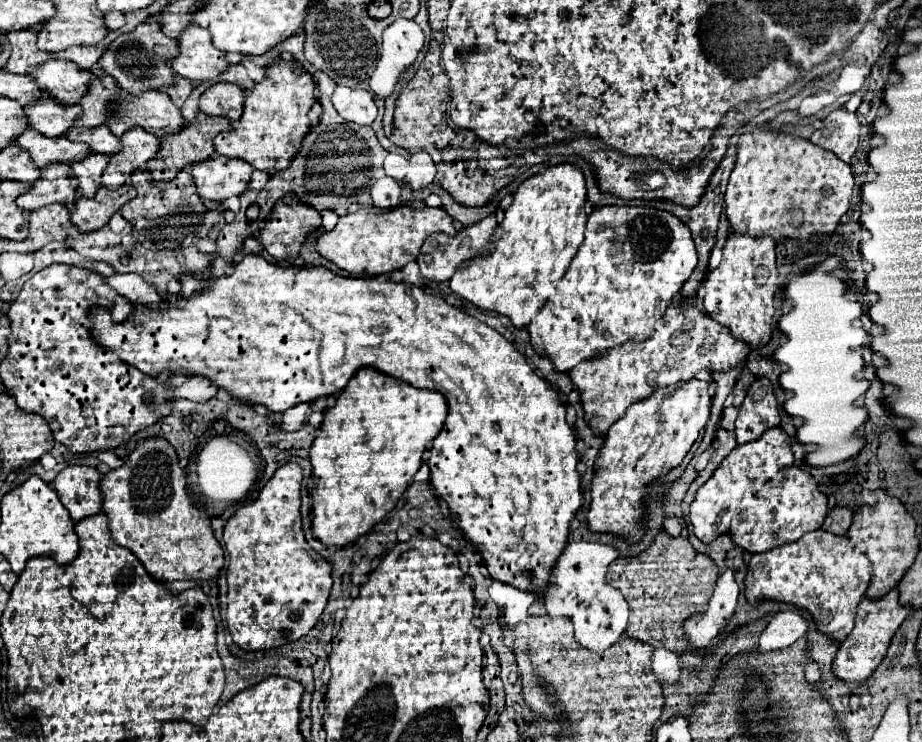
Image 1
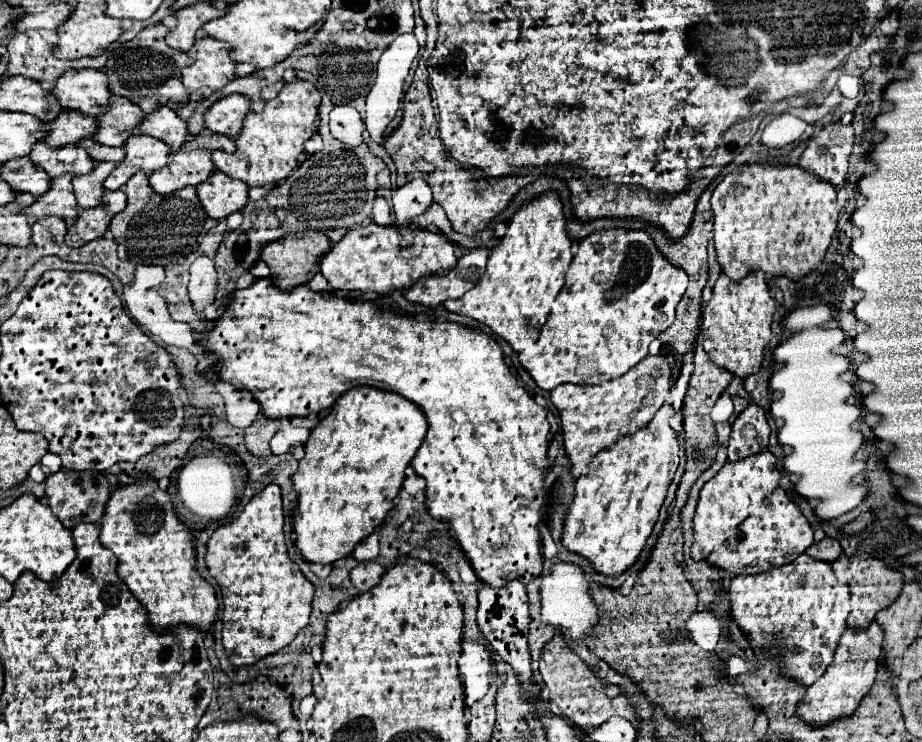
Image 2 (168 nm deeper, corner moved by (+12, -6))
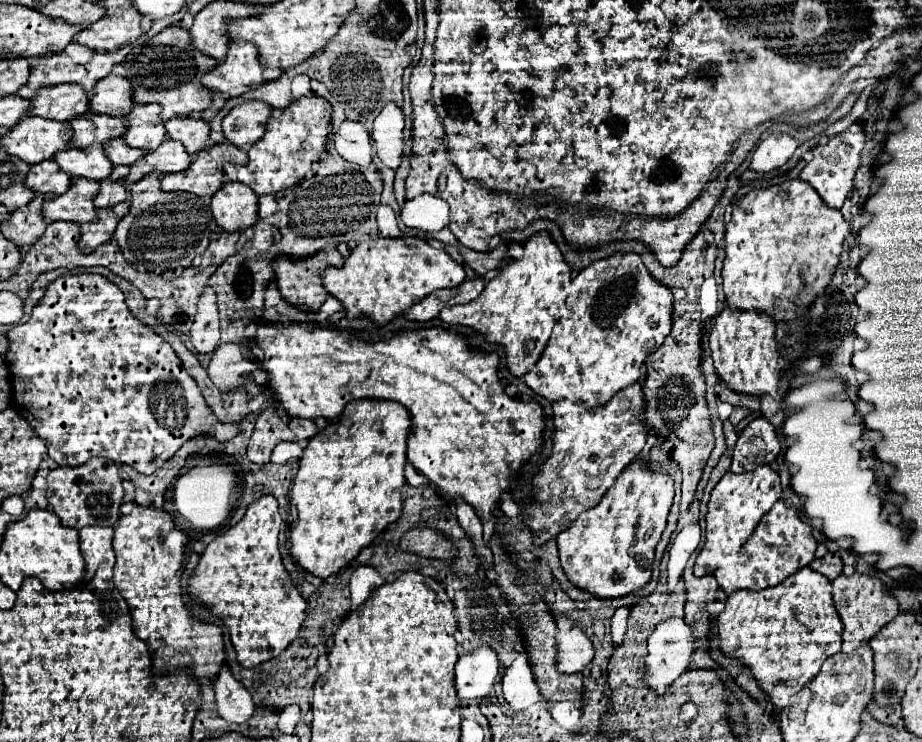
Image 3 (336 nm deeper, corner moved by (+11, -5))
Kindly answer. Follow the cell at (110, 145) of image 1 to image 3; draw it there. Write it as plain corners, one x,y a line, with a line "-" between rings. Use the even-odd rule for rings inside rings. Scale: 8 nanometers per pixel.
114,138
114,140
106,142
106,144
104,144
104,150
106,150
106,156
110,158
110,162
112,162
114,166
116,166
116,164
126,164
126,166
130,166
132,162
140,160
140,158
146,154
146,150
132,148
132,146
128,146
122,138

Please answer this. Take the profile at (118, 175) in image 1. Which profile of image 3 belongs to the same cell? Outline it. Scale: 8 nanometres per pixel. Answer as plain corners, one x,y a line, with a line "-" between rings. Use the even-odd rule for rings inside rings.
164,140
158,150
148,152
144,158
140,158
138,162
134,162
130,166
130,174
124,180
124,184
134,184
140,178
148,176
154,170
160,170
162,174
170,174
170,172
180,172
186,170
190,166
194,156
188,156
188,152
184,150
182,142
174,142
174,140

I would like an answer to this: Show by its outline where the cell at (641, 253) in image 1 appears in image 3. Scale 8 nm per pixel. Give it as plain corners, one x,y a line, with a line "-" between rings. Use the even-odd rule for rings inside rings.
616,254
616,256
608,258
608,260
598,260
598,262
590,264
588,268
584,268
584,270
572,280
572,292
570,292
570,296
564,300
564,304
562,304
560,310
558,310
558,322
556,322
556,326
554,326
554,330
552,330
550,342
548,342
544,354
540,356
540,360
536,362
536,366
528,372
528,376
524,376
524,382
526,382
538,396
544,396
544,398
550,400
550,402
556,402
556,400
572,400
572,402
580,402
580,404
588,406
590,410
600,408
600,406
604,406
606,402
610,402
616,392
624,390
626,386
634,384
634,382
640,378
640,366
642,366
644,360
652,354
652,350
658,350
658,348
662,346
662,342
664,342
664,338
670,334
670,330
672,330
672,290
666,288
666,286
662,286
660,282
656,282
656,280
648,274
648,270
646,270
646,266
642,264
642,258
640,258
638,254

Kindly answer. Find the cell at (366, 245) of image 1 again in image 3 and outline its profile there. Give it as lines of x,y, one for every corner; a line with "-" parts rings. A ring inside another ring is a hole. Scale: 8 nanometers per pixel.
370,238
352,250
342,268
328,268
322,282
326,292
342,302
348,320
370,318
376,326
384,326
434,290
460,286
464,282
464,266
422,238

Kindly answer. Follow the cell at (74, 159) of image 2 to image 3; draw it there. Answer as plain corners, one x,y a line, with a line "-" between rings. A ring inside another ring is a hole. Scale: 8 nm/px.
100,144
90,146
86,150
68,148
54,156
54,162
72,178
90,178
90,180
104,180
112,174
112,162
104,154

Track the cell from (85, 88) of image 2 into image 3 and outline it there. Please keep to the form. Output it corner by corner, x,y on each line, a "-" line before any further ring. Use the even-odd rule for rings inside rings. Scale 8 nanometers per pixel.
110,74
98,82
98,90
90,102
90,112
124,118
132,106
132,84
122,76

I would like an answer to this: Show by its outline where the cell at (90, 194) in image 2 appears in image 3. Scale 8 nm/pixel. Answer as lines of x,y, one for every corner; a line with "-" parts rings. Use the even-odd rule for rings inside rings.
114,166
112,176
100,182
100,194
94,198
96,208
110,208
128,198
126,186
120,184
120,180
124,180
128,176
128,172
130,172
128,166

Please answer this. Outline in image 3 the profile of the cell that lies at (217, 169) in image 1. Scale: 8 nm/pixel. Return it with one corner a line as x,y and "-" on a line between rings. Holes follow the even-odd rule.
224,184
212,196
212,214
224,232
242,232
258,220
258,196
244,184

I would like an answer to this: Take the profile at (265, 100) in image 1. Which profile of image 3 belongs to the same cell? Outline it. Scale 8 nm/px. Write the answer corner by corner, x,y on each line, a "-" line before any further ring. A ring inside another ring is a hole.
320,96
296,100
292,106
282,110
278,118
268,120
264,138
260,138
260,142
252,144
248,150
250,162
246,166
224,164
228,180
250,186
258,196
278,194
280,190
298,184
308,176
312,164
318,162
320,154
326,150
330,134
330,116
332,106

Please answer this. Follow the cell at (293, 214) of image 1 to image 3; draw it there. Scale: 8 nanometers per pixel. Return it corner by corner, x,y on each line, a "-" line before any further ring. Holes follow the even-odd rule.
322,250
310,258
302,260
288,260
288,258
278,258
272,266
276,272
276,282
278,290
282,292
284,300
292,306
304,306
308,312
318,312
322,302
326,300
328,292
322,286
322,276
328,266
340,268
344,264
344,258
340,252

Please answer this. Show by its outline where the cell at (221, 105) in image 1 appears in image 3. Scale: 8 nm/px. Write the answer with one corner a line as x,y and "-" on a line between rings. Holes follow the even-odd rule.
248,100
228,112
222,122
222,130
228,142
236,148
248,148
264,136
266,122
272,114
272,106
260,100

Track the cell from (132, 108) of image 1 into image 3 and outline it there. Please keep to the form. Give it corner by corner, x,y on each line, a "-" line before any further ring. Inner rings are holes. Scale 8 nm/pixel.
174,118
166,122
166,132
170,140
180,140
188,154
198,154
200,150
212,146
210,124
202,118

